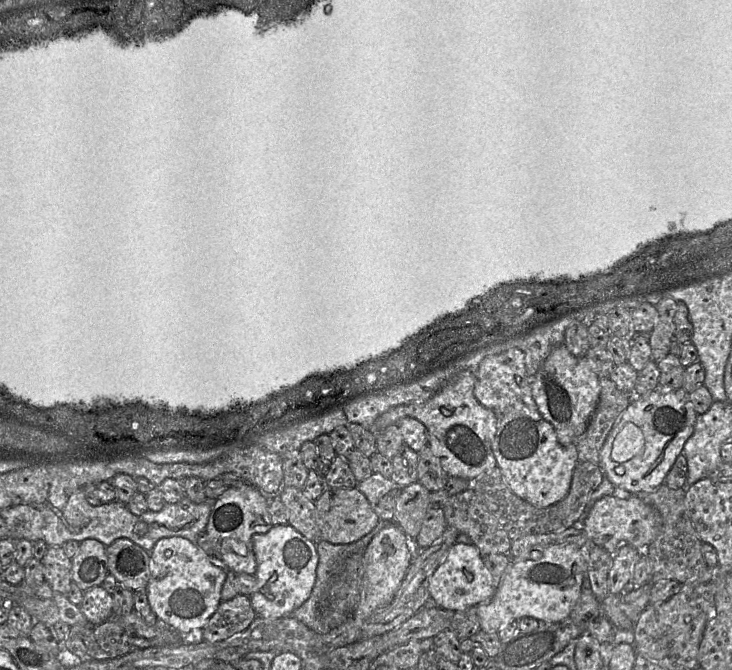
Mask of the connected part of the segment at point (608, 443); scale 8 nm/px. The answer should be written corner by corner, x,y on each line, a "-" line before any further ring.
655,390
645,397
634,397
623,411
615,426
607,436
599,453
599,465
618,492
637,495
650,492
665,484
665,479
677,457
683,454
687,439
693,434
698,414
681,390

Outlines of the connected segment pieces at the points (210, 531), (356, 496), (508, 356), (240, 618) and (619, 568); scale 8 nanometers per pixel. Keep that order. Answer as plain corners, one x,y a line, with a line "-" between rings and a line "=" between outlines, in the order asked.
252,485
230,486
219,498
212,501
206,533
212,542
213,556
235,573
255,574
257,564
252,536
266,533
274,525
268,512
268,498
=
326,488
314,503
320,539
332,544
350,544
356,542
367,535
380,520
367,498
358,488
=
516,348
484,358
476,374
474,396
484,407
499,415
521,409
530,400
530,379
526,373
525,354
=
236,595
228,601
221,601
215,613
200,631
199,637
216,643
245,631
257,617
249,596
=
622,545
617,550
608,575
608,594
622,596
622,590
631,582
634,566
642,554
643,551
630,545

